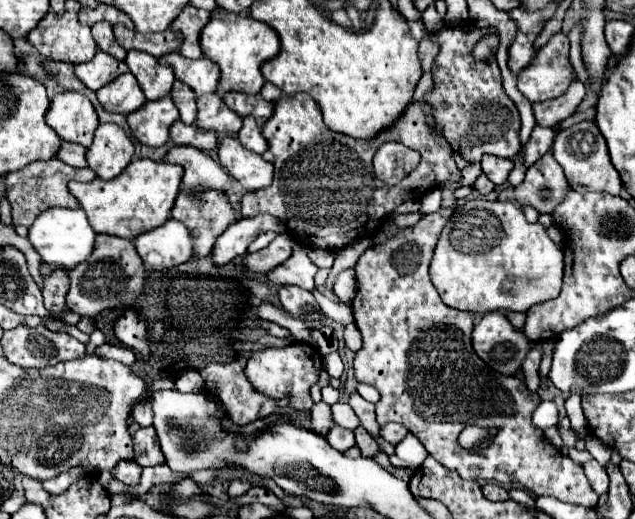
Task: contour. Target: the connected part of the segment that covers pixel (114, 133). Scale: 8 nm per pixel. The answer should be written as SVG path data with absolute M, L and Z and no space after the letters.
M104 123L96 129L94 135L94 143L88 147L86 159L88 159L88 167L96 171L96 175L100 179L114 179L116 175L122 173L122 169L132 161L134 157L134 145L130 141L130 137L124 133L124 129L116 123Z

